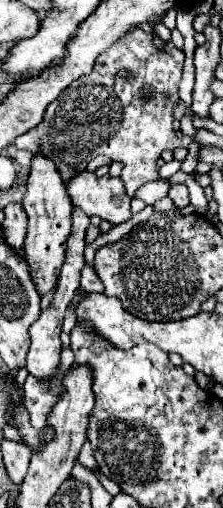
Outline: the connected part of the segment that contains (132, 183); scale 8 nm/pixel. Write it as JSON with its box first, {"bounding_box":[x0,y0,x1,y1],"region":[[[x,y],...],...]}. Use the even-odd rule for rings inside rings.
{"bounding_box":[16,28,189,198],"region":[[[132,28],[126,32],[126,36],[122,36],[122,40],[118,40],[114,46],[110,46],[110,50],[102,52],[96,58],[96,66],[88,76],[82,76],[82,80],[70,84],[70,88],[66,88],[62,96],[58,96],[58,100],[54,100],[54,104],[46,108],[44,122],[38,124],[38,128],[32,128],[30,132],[22,134],[16,140],[16,146],[22,150],[30,150],[34,154],[38,154],[38,150],[44,150],[44,156],[56,164],[64,184],[68,184],[78,172],[86,170],[92,158],[104,154],[110,160],[122,163],[123,171],[120,178],[125,183],[126,194],[134,198],[136,190],[142,184],[160,178],[156,166],[160,154],[166,148],[174,150],[174,148],[187,147],[189,143],[189,138],[179,138],[172,130],[174,122],[172,108],[180,100],[178,84],[182,76],[182,66],[184,66],[184,54],[174,44],[164,44],[164,52],[156,50],[152,44],[152,34],[144,32],[142,28]],[[122,68],[128,68],[128,72],[132,74],[130,80],[116,78],[118,70]]]}

